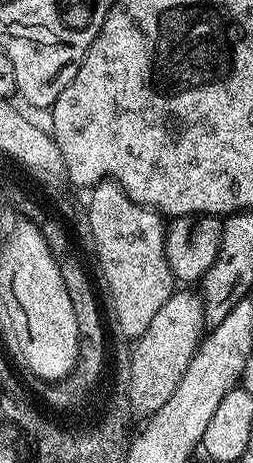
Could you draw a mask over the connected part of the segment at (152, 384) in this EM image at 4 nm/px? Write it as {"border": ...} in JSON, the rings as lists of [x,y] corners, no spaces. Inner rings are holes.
{"border":[[[187,287],[176,290],[149,321],[147,330],[138,336],[131,351],[131,393],[145,410],[153,412],[172,397],[199,347],[206,327],[206,304],[196,290]]]}

